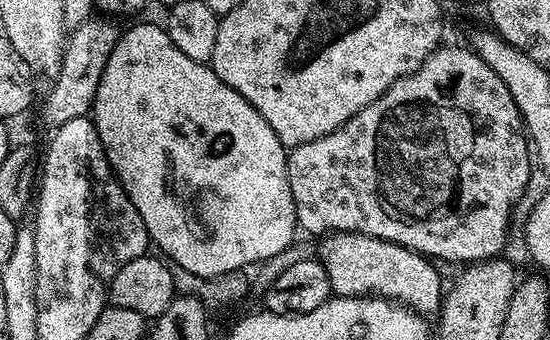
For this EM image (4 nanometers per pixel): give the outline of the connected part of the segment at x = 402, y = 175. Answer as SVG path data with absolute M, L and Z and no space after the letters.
M440 45L412 74L398 78L381 97L361 108L361 112L353 115L348 122L317 140L309 140L309 144L294 147L288 153L289 192L293 192L295 220L302 229L304 226L309 233L319 234L318 236L326 236L336 230L373 236L386 242L396 242L399 246L408 246L411 250L440 263L470 264L504 253L507 225L511 222L511 206L522 200L523 193L531 182L533 150L529 145L529 135L523 125L523 118L519 115L519 109L509 88L505 88L497 72L493 72L493 68L489 68L489 64L481 60L481 56L477 56L475 51L466 45L463 46Z

